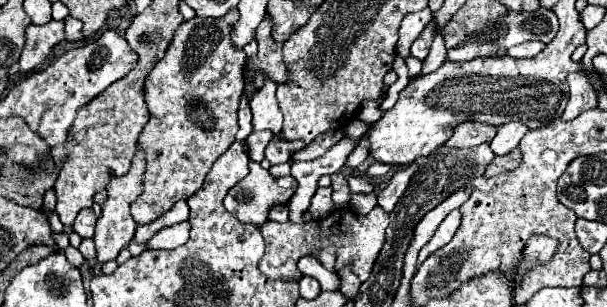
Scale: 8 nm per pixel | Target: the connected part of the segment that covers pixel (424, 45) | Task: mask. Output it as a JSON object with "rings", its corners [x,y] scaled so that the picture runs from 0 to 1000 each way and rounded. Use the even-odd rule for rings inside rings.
{"rings":[[[708,65],[708,72],[702,78],[702,91],[695,98],[692,117],[679,137],[675,169],[679,169],[689,195],[699,195],[699,189],[705,182],[712,130],[715,130],[715,104],[718,104],[715,65]]]}

